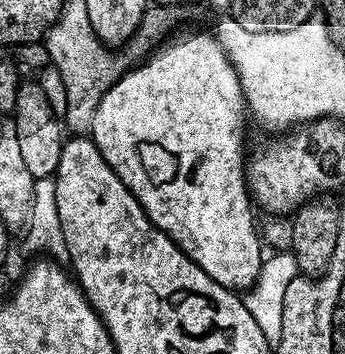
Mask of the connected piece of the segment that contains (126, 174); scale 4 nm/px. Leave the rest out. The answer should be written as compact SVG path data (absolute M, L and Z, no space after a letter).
M211 32L208 33L184 33L181 37L173 36L165 40L148 57L147 60L139 62L138 65L123 73L116 82L102 95L98 103L98 111L94 113L90 136L98 147L102 159L110 163L110 167L126 183L126 187L138 199L138 203L146 211L156 228L162 230L164 234L172 240L214 283L222 283L222 287L233 291L247 291L252 288L252 284L258 279L262 256L260 257L260 247L262 248L261 234L258 232L258 221L252 218L254 202L248 192L248 179L246 176L246 149L244 153L244 115L246 116L246 104L243 95L242 83L239 75L232 66L227 53L222 49L219 39Z

